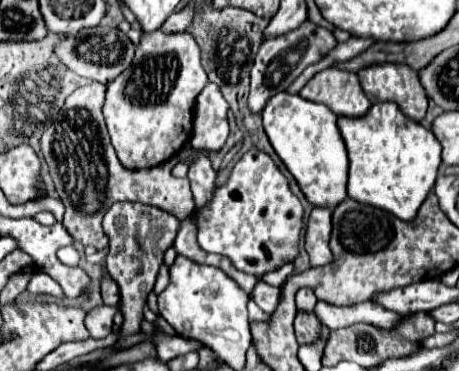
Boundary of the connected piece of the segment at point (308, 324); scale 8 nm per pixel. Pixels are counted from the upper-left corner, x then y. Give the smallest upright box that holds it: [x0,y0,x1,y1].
[294,314,320,344]

